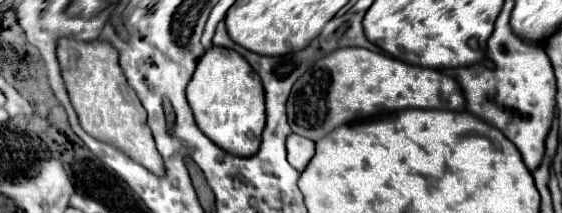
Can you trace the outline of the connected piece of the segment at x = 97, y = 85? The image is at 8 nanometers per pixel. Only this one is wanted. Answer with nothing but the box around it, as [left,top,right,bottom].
[57,38,163,174]

